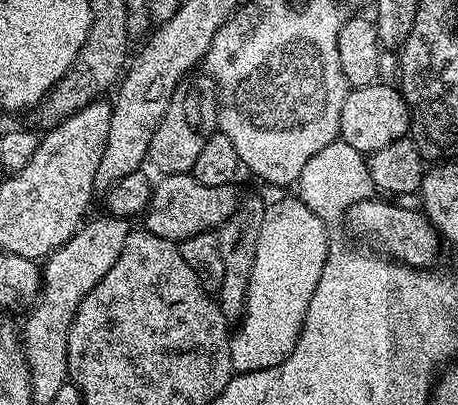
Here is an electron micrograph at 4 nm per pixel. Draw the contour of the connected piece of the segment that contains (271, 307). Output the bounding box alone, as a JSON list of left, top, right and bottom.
[231,197,331,373]

